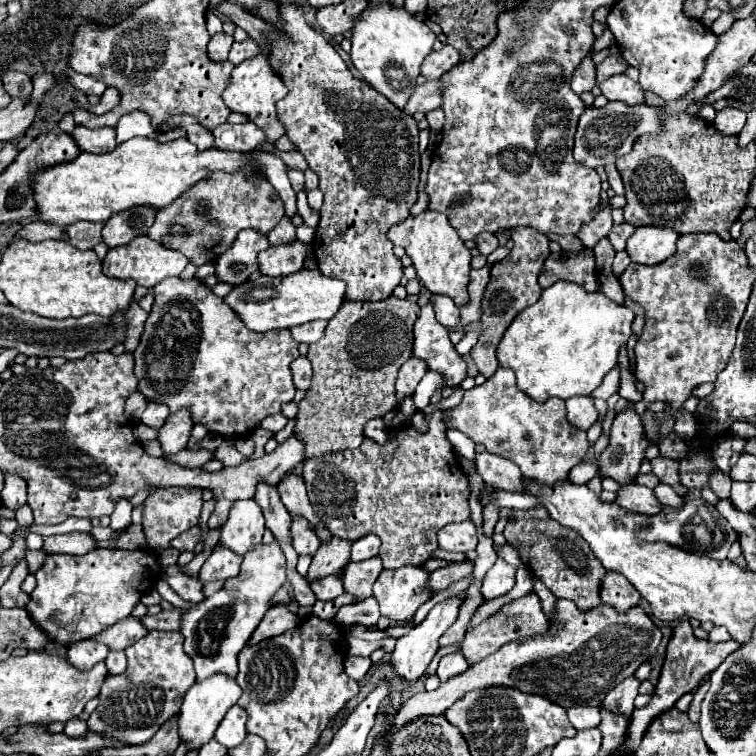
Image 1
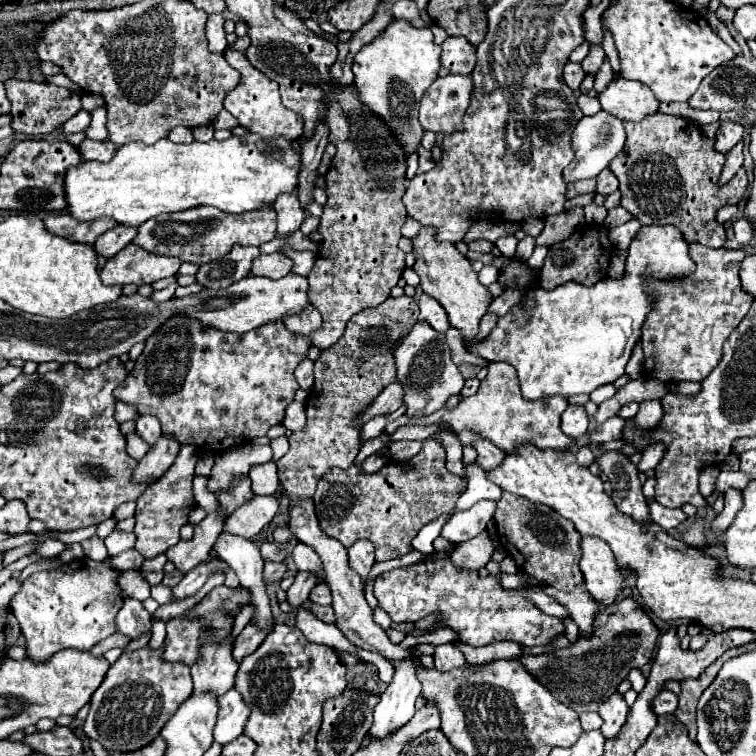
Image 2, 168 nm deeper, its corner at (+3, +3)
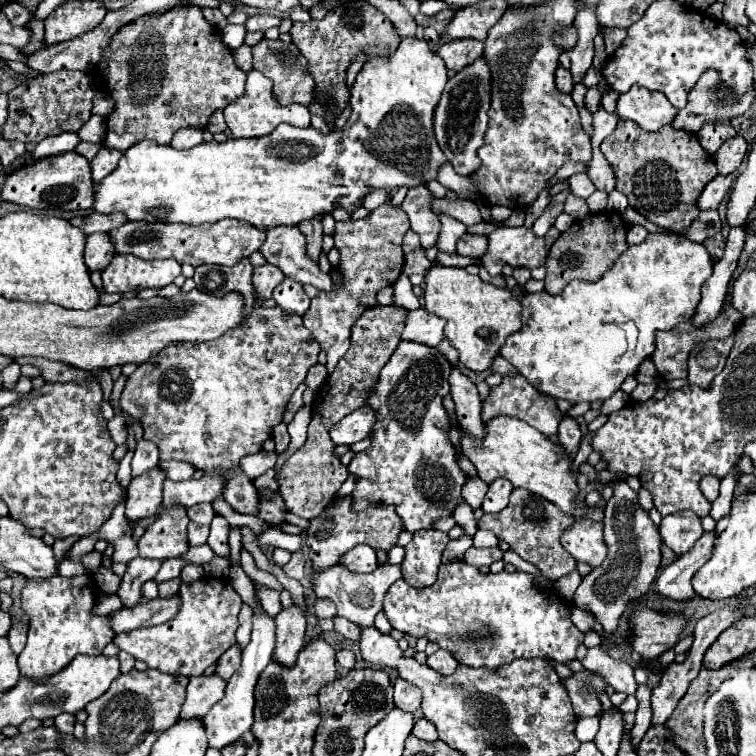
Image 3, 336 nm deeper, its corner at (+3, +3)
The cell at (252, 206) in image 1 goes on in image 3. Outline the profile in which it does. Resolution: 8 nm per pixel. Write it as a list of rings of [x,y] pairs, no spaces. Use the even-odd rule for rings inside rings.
[[[220,220],[220,224],[164,224],[164,222],[126,222],[120,228],[108,232],[116,254],[134,254],[144,260],[174,258],[180,264],[222,264],[234,266],[242,258],[248,258],[264,242],[264,232],[244,224],[240,220]]]

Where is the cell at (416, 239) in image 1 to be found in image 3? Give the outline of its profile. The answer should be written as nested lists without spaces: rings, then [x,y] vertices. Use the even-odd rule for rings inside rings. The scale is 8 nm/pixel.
[[[442,264],[432,266],[426,274],[424,308],[446,320],[444,336],[458,350],[460,362],[474,372],[488,370],[494,358],[500,356],[506,338],[522,326],[520,298],[508,288],[498,288],[484,282],[480,276],[470,276],[464,268],[446,268]]]

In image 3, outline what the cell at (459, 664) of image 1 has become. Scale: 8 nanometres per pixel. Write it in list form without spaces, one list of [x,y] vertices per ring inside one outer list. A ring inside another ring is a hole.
[[[438,650],[434,652],[432,656],[428,656],[428,662],[426,662],[432,670],[436,670],[438,674],[442,676],[450,676],[454,670],[456,670],[456,658],[450,654],[450,652],[444,652],[444,650]]]

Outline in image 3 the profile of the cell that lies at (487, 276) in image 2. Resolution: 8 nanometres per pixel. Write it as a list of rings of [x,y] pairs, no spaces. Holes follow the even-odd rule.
[[[496,228],[492,234],[488,234],[488,250],[482,256],[482,264],[495,277],[502,274],[502,268],[508,264],[512,268],[528,268],[534,270],[542,266],[548,258],[548,246],[542,236],[536,236],[530,228]]]

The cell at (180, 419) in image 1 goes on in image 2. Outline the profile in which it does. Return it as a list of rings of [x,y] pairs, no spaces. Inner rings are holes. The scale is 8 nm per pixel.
[[[162,434],[156,444],[148,450],[148,454],[138,462],[136,480],[146,478],[148,482],[156,482],[164,472],[172,466],[180,450],[180,442],[174,436]]]

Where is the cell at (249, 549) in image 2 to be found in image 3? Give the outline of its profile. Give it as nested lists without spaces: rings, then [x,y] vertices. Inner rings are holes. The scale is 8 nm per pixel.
[[[262,612],[262,614],[254,614],[254,630],[252,630],[252,640],[248,644],[248,648],[242,652],[242,664],[240,668],[234,672],[234,676],[228,680],[226,684],[226,696],[224,700],[216,702],[206,716],[202,716],[202,726],[206,730],[206,738],[208,738],[208,746],[210,748],[224,748],[228,744],[232,744],[236,738],[240,738],[244,732],[248,732],[252,728],[252,712],[254,712],[254,686],[260,678],[260,672],[268,666],[270,658],[272,658],[272,648],[274,648],[274,620]]]

